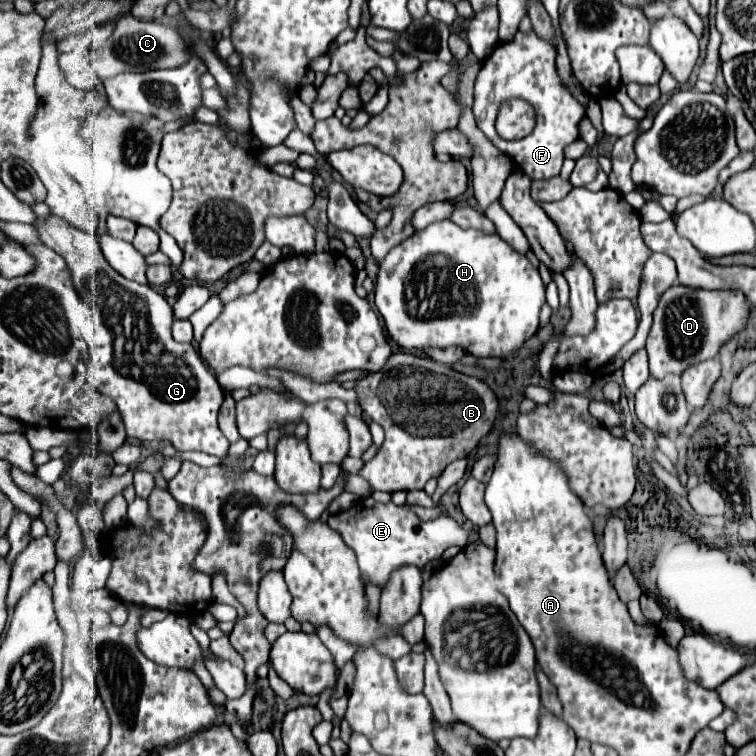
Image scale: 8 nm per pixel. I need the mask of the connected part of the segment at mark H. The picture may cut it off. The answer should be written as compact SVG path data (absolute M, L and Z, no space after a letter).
M452 220L430 224L390 250L378 262L374 294L386 334L400 348L424 352L428 348L460 346L472 356L506 356L516 352L536 334L540 306L546 300L542 278L526 256L510 248L498 234L464 230Z

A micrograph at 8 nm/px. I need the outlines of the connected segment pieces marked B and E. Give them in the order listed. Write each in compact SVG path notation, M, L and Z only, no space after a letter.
M408 352L392 354L380 372L358 380L356 392L360 396L362 410L386 432L380 452L364 464L360 476L366 478L374 490L384 492L422 490L424 484L430 478L438 478L450 462L468 456L480 438L492 430L498 412L498 396L486 382L462 374L446 364L438 364L428 356L414 356Z
M372 496L360 498L352 504L352 508L332 514L328 518L328 526L340 532L344 542L356 552L362 580L370 580L380 588L384 588L396 568L412 564L424 570L424 564L440 558L446 548L464 548L468 544L468 532L460 528L450 516L438 516L432 522L420 522L420 518L406 506L396 506L394 502L382 504L376 502Z

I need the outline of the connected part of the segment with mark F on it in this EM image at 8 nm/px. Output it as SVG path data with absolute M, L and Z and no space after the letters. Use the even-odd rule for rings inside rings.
M518 32L514 40L500 44L490 56L482 60L482 68L474 84L474 116L478 128L492 140L496 148L506 152L532 180L552 178L560 174L564 162L564 148L580 138L578 124L586 118L586 106L582 106L572 92L562 84L556 72L556 50L552 44L540 40L534 32ZM522 98L536 112L534 130L522 140L504 140L498 136L494 124L496 114L504 100Z

